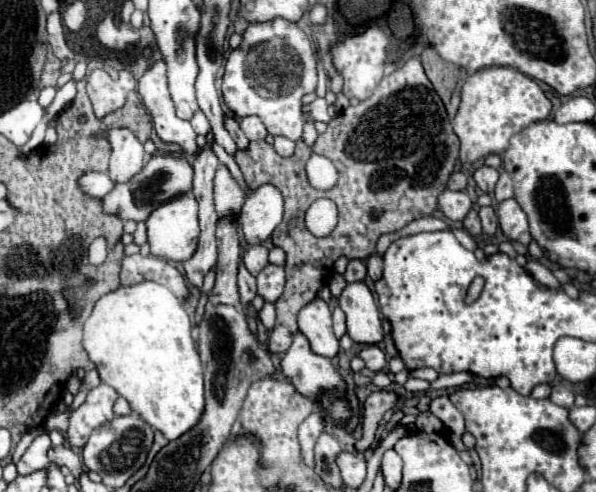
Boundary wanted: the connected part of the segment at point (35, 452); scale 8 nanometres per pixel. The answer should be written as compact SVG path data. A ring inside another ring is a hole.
M41 434L39 438L35 438L33 444L27 448L27 452L17 462L17 472L21 476L27 476L27 474L33 474L37 470L47 468L47 464L49 464L49 458L47 458L49 446L51 446L51 440L49 440L47 434Z

